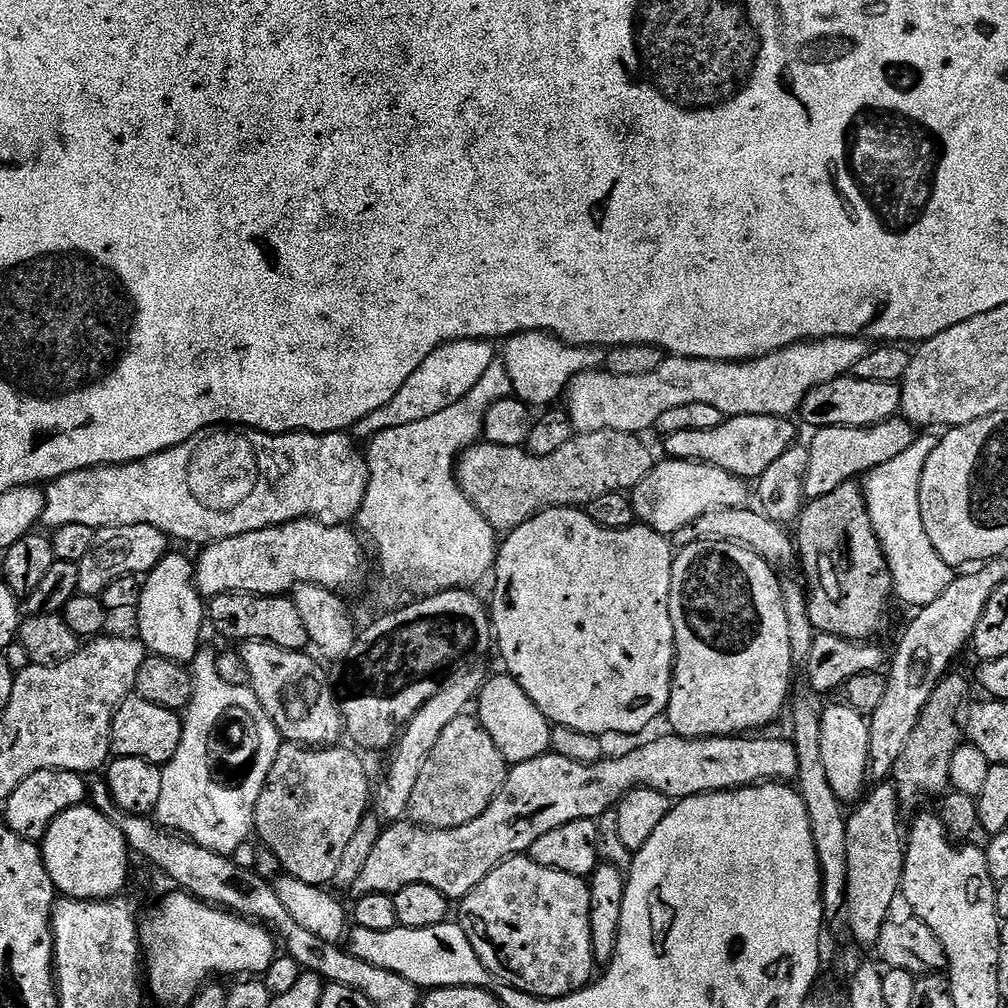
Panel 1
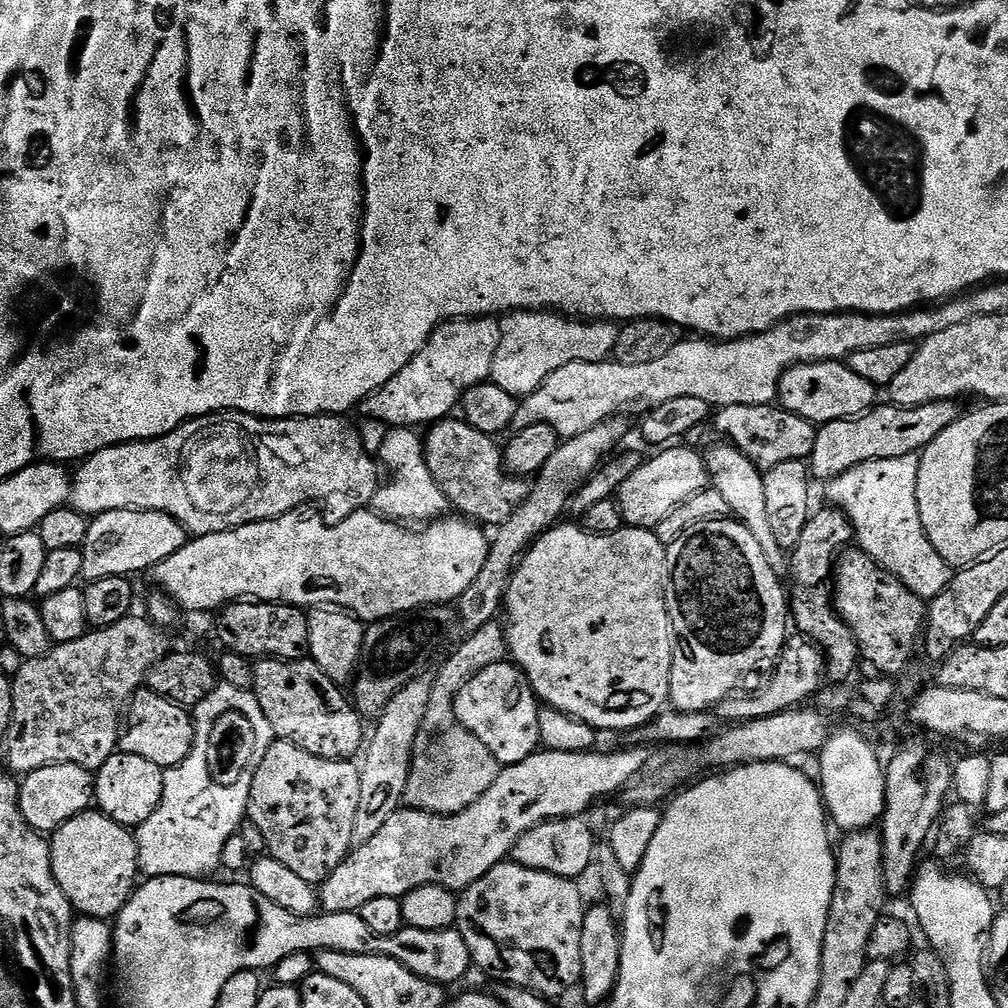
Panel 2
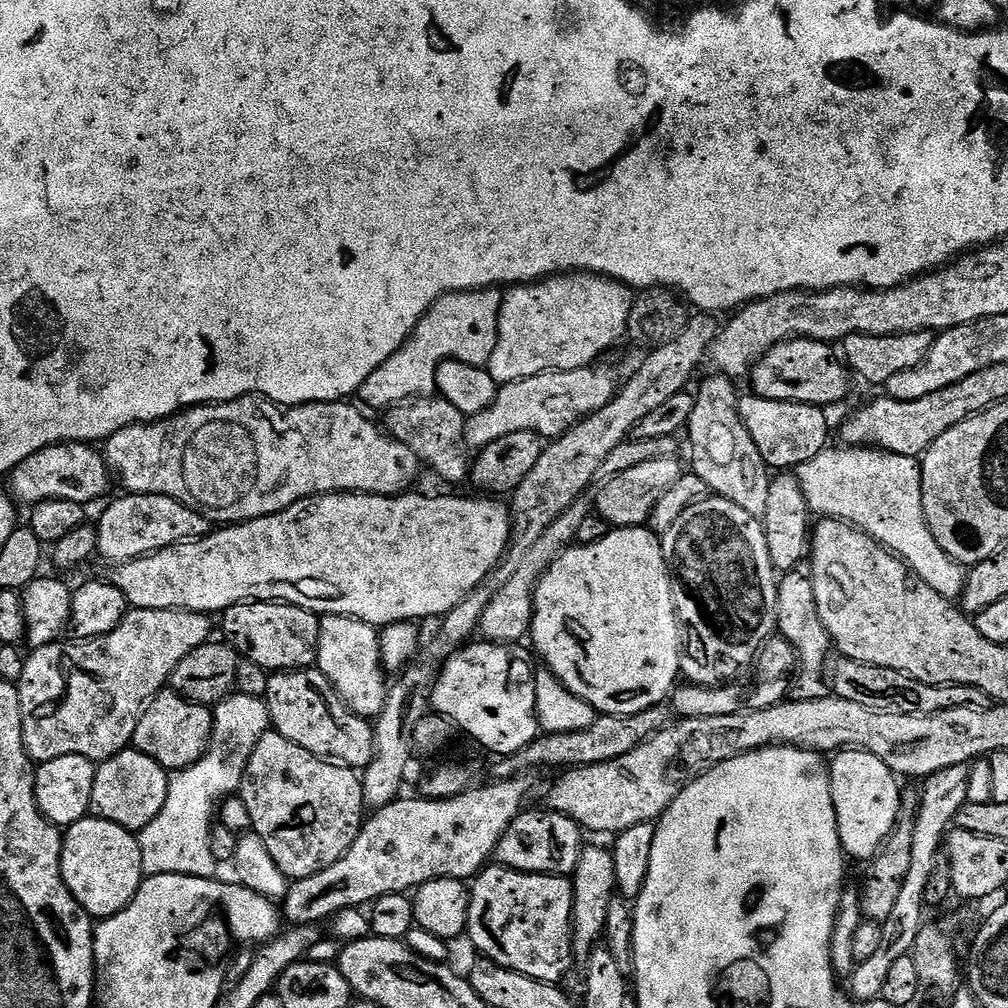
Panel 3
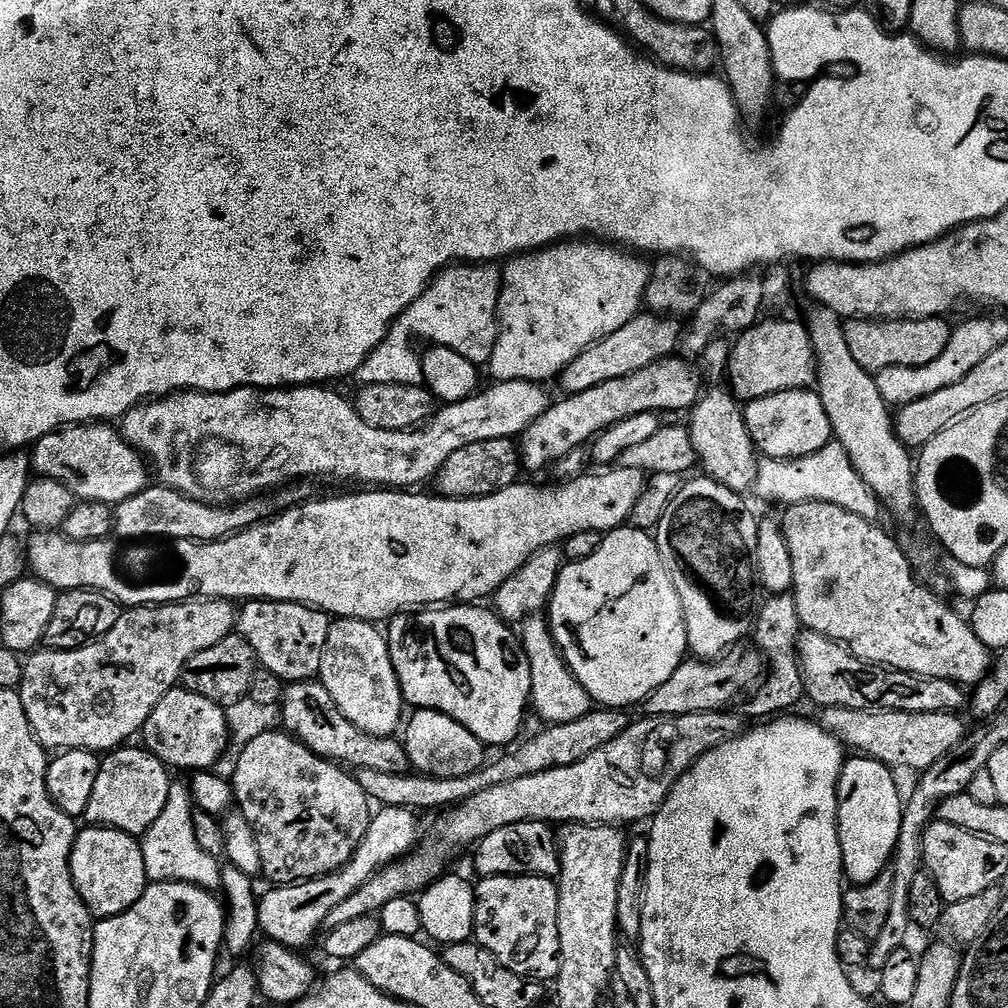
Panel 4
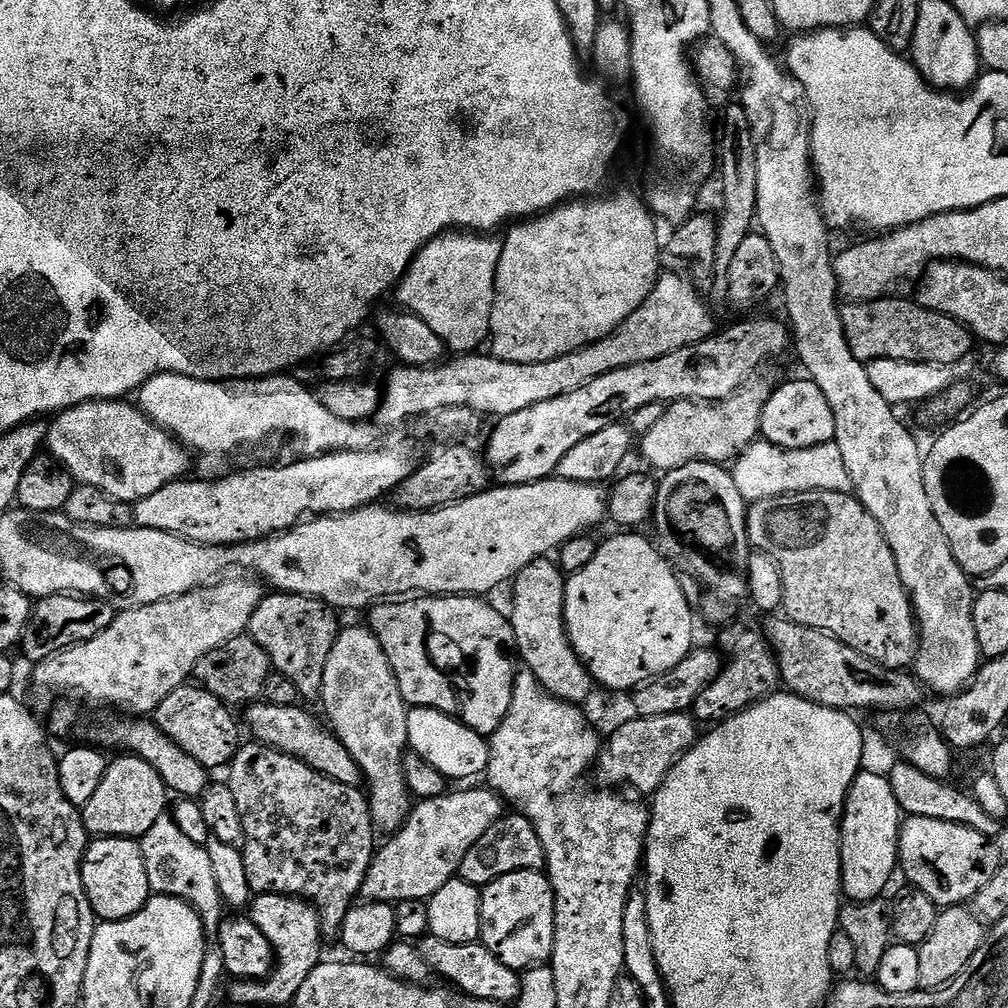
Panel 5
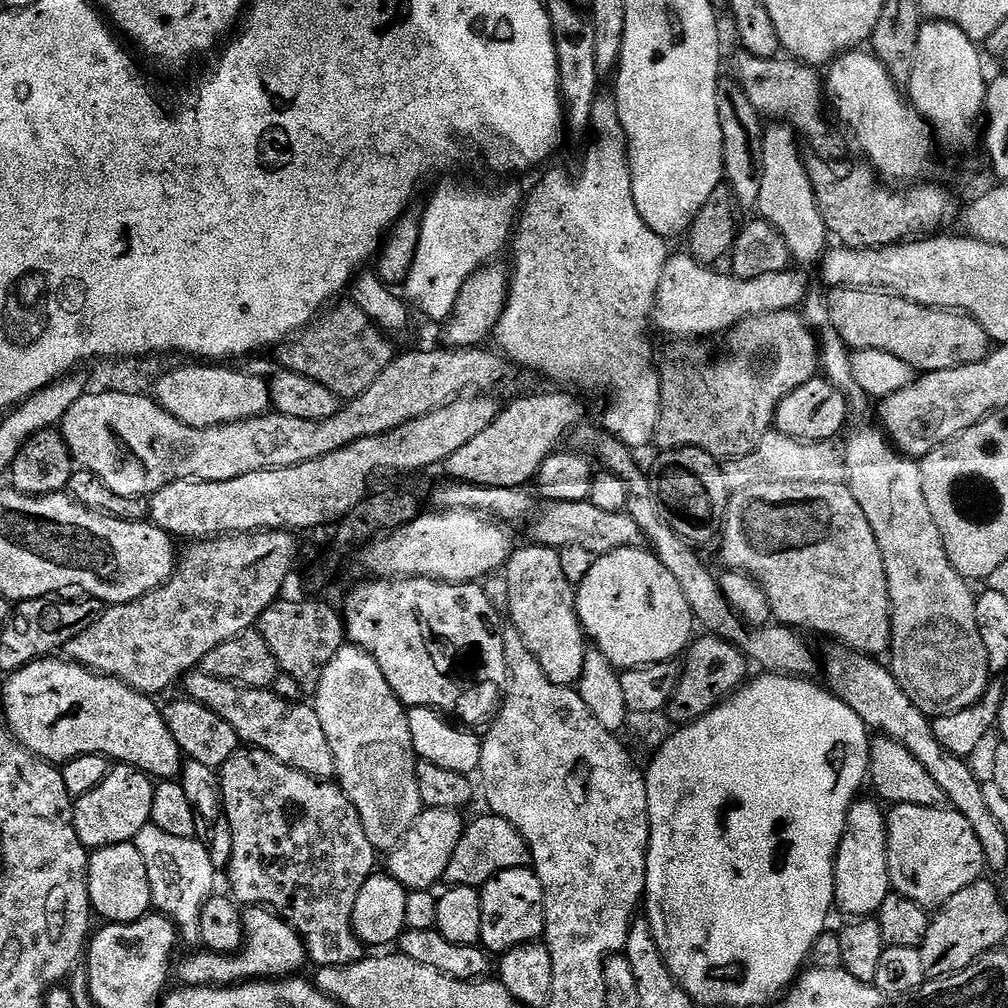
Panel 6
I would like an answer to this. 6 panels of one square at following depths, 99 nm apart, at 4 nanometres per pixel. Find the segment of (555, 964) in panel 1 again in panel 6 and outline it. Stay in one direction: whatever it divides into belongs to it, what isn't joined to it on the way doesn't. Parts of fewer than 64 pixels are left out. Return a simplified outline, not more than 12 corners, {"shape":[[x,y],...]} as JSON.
{"shape":[[531,867],[479,889],[480,944],[503,954],[544,934],[544,891]]}

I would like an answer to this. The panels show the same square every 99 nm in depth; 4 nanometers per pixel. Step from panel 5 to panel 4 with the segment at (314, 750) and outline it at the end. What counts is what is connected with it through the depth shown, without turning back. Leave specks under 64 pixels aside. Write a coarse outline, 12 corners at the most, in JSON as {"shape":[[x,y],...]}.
{"shape":[[627,711],[553,724],[479,772],[440,780],[355,769],[369,801],[444,808],[504,782],[574,766],[614,742]]}

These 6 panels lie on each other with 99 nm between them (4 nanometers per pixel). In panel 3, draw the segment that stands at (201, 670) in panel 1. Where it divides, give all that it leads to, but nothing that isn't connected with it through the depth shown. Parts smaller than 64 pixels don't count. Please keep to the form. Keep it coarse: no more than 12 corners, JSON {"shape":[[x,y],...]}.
{"shape":[[263,700],[215,705],[208,753],[169,775],[138,834],[145,877],[212,878],[214,813],[239,793]]}

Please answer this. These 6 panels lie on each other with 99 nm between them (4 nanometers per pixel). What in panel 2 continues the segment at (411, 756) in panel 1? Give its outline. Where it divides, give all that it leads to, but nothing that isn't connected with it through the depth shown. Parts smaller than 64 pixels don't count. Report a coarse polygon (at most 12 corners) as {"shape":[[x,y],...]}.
{"shape":[[505,625],[465,635],[432,676],[423,731],[453,723],[456,695],[509,659]]}

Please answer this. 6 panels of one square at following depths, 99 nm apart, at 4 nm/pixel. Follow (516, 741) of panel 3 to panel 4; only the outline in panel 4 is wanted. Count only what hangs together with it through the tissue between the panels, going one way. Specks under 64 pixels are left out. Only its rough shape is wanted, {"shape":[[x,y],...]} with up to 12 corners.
{"shape":[[491,607],[393,616],[405,705],[511,745],[530,662]]}

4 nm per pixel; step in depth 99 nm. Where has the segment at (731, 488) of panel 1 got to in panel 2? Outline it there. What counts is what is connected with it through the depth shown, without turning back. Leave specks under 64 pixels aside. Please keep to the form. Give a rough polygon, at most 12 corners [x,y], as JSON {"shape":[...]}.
{"shape":[[668,446],[622,482],[627,527],[654,530],[709,487],[703,455]]}

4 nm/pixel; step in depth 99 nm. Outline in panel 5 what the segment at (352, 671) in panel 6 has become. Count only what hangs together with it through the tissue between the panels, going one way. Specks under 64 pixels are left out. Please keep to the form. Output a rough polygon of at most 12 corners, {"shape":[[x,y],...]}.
{"shape":[[345,627],[320,700],[397,833],[410,708],[371,628]]}

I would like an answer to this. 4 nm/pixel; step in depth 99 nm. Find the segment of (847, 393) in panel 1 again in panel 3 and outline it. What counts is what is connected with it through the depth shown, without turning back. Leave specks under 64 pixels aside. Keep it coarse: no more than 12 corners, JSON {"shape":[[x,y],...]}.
{"shape":[[783,340],[750,373],[767,400],[827,409],[847,394],[833,345]]}

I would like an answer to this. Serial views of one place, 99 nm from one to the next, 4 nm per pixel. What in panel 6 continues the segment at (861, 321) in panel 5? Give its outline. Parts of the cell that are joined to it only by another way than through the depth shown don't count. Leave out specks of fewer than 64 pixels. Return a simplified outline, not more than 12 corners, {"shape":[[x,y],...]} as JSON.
{"shape":[[834,288],[828,323],[849,349],[920,374],[982,362],[967,312],[883,290]]}

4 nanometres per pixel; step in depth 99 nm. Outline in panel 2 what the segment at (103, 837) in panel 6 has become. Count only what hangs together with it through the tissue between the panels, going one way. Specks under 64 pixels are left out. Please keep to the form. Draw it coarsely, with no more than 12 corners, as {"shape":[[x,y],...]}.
{"shape":[[117,751],[95,769],[95,807],[139,828],[162,802],[165,769]]}

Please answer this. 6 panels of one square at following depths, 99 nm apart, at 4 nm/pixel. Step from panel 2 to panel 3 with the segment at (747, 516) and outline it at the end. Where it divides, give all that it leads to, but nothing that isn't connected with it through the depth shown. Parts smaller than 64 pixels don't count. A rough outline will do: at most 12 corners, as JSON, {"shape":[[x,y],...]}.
{"shape":[[729,377],[695,389],[691,475],[763,518],[768,463]]}

